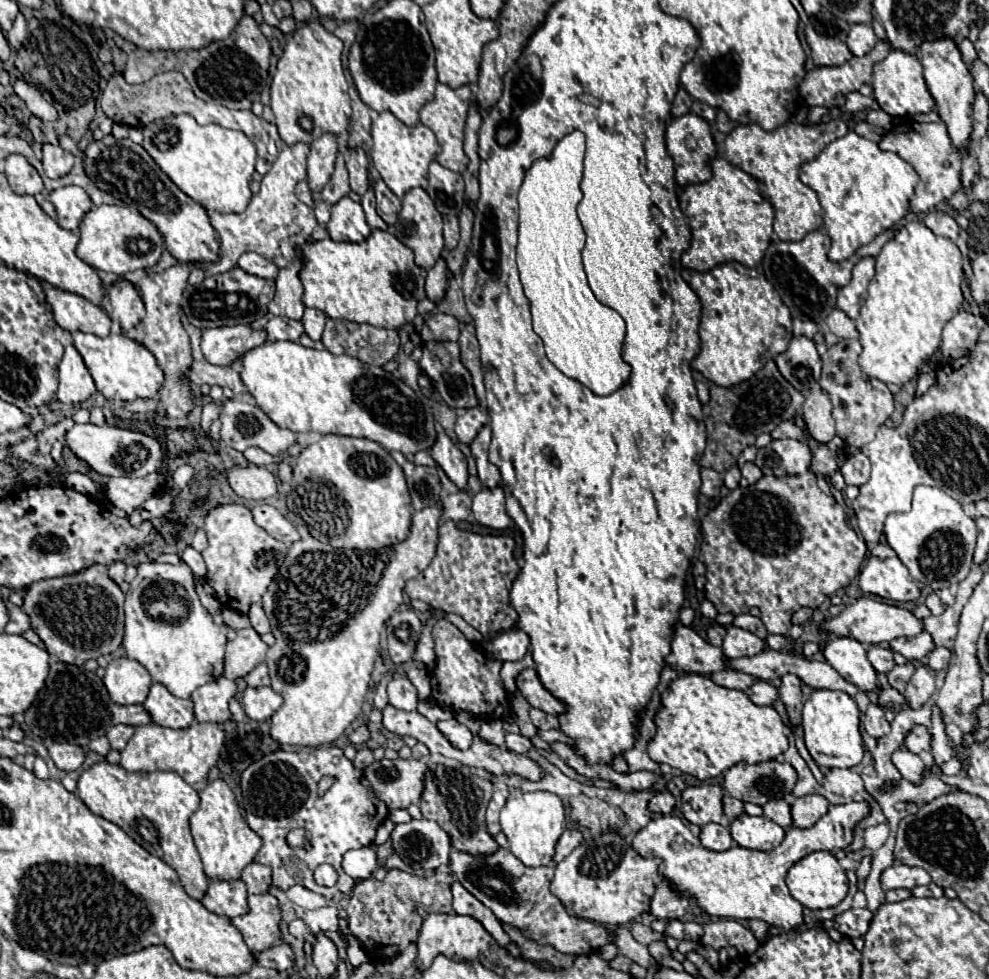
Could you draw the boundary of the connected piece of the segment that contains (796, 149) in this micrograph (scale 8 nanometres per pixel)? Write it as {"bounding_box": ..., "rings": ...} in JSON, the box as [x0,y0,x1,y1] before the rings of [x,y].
{"bounding_box":[717,123,823,241],"rings":[[[755,123],[735,127],[717,147],[717,155],[749,173],[769,197],[775,209],[775,233],[781,241],[801,241],[807,233],[821,229],[823,215],[817,195],[799,181],[799,167],[823,151],[823,139],[811,125],[787,123],[775,131],[765,131]]]}

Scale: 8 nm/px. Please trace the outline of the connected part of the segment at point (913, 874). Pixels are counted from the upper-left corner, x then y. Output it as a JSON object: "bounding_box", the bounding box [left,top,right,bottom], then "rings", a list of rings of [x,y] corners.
{"bounding_box":[881,865,931,889],"rings":[[[891,865],[881,873],[881,887],[887,889],[913,889],[915,885],[929,885],[931,877],[921,867],[909,867],[909,865]]]}

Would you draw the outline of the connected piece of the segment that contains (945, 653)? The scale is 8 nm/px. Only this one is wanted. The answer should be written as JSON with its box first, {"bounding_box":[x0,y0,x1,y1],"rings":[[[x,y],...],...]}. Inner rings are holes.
{"bounding_box":[929,647,951,671],"rings":[[[935,647],[931,653],[929,653],[929,667],[935,669],[935,671],[941,671],[941,669],[947,669],[951,663],[951,651],[945,649],[945,647]]]}

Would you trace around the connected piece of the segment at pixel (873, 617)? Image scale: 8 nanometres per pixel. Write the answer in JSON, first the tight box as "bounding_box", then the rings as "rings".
{"bounding_box":[823,597,923,645],"rings":[[[861,597],[855,603],[847,605],[837,617],[825,619],[823,629],[827,629],[833,635],[839,637],[853,637],[859,643],[867,643],[867,645],[879,645],[879,643],[889,643],[895,637],[915,637],[923,631],[923,621],[917,619],[911,611],[895,607],[895,605],[887,605],[883,601],[875,601],[871,597]]]}

